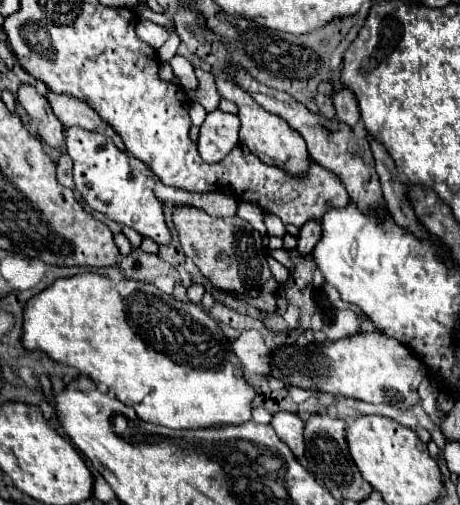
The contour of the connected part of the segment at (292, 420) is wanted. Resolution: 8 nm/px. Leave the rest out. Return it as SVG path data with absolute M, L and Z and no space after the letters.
M286 411L274 413L270 425L274 427L276 435L292 449L296 457L304 455L304 435L302 435L304 421L296 413L286 413Z

